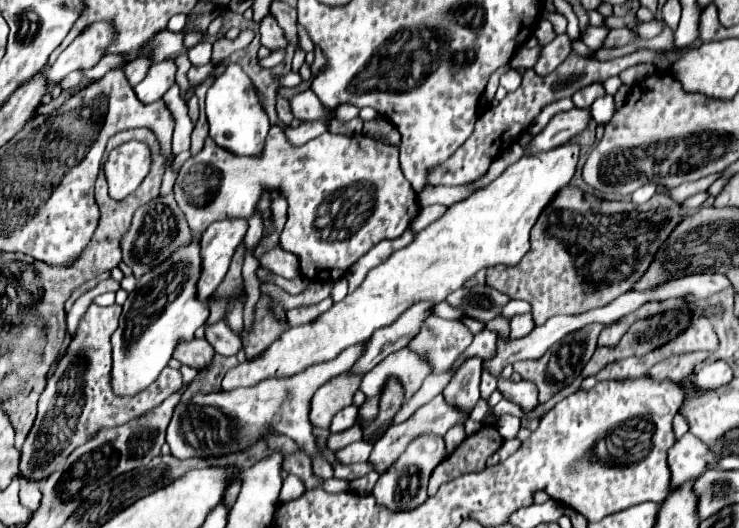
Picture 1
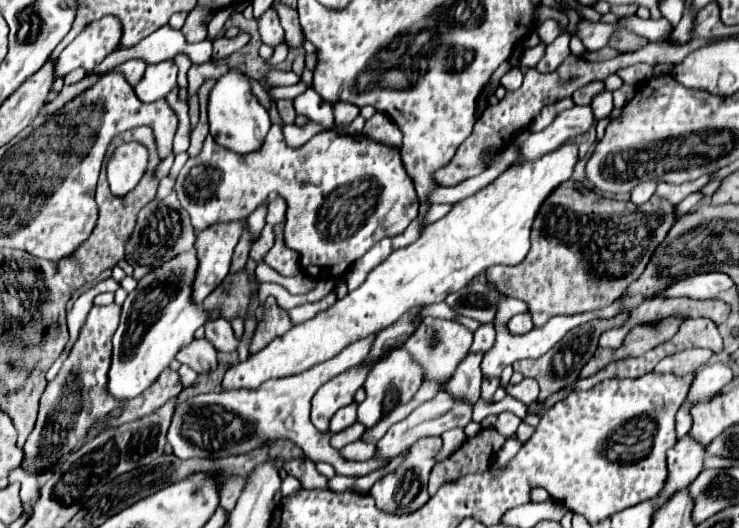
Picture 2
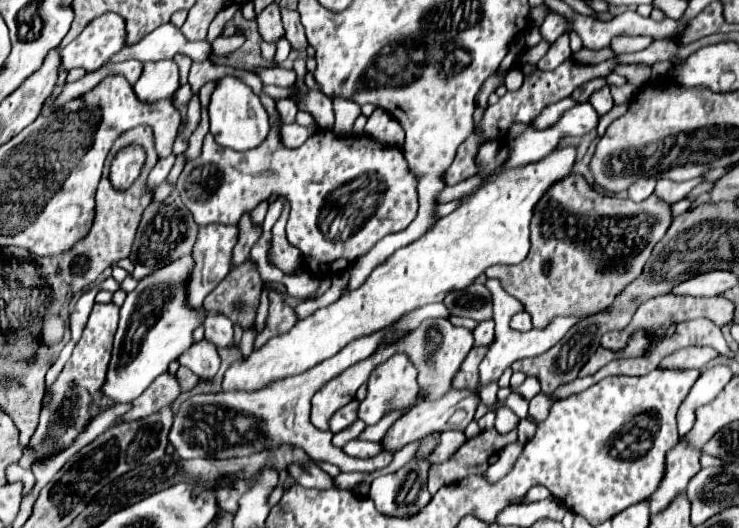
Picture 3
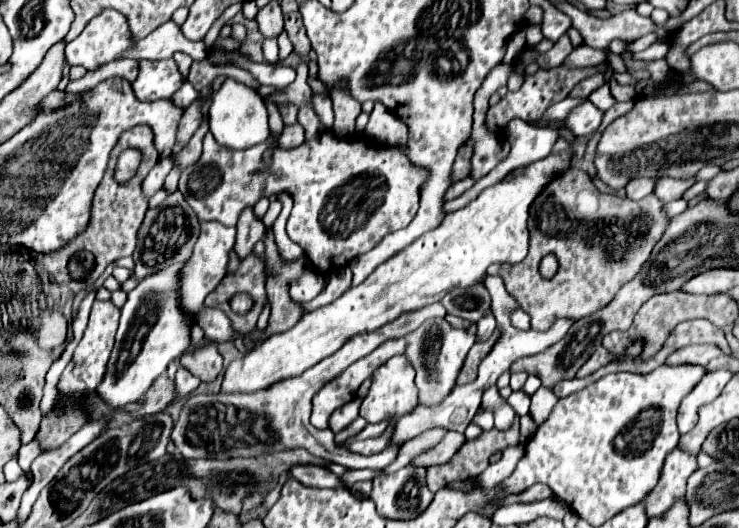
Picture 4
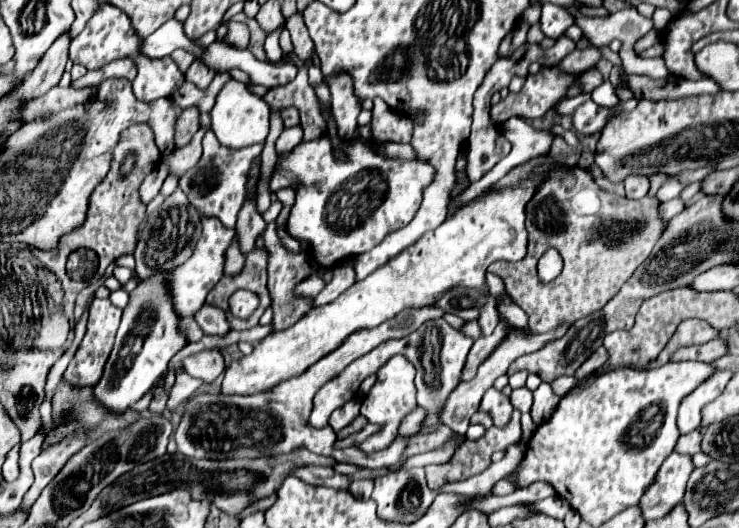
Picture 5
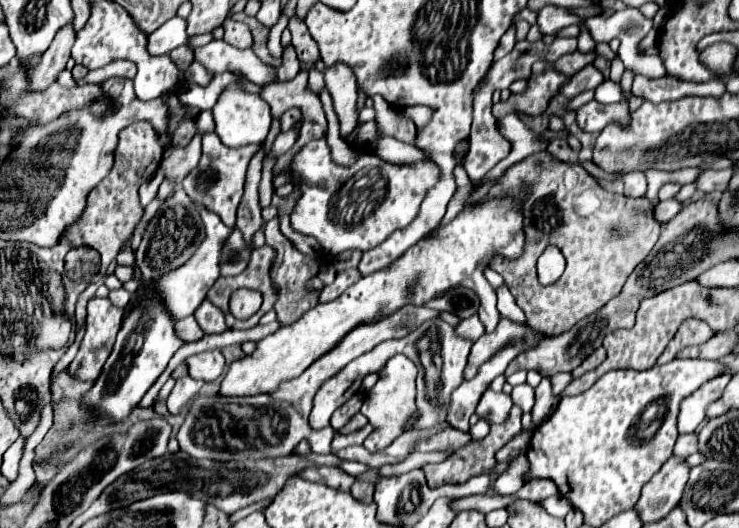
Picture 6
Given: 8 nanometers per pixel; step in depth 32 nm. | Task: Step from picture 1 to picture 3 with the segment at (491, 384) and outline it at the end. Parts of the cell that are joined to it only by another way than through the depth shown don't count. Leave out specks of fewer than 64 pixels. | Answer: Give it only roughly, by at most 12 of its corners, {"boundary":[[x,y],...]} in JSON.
{"boundary":[[498,384],[482,388],[482,402],[486,406],[498,406]]}

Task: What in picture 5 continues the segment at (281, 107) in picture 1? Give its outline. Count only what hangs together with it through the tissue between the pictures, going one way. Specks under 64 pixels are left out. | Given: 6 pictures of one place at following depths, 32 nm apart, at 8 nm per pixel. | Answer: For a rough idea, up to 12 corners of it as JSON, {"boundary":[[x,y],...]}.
{"boundary":[[296,108],[281,111],[284,128],[300,123]]}

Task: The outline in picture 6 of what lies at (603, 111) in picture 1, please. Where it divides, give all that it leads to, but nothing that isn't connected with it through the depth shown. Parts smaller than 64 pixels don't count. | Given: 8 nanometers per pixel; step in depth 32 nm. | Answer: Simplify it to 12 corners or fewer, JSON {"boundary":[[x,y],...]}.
{"boundary":[[604,80],[596,88],[594,100],[612,104],[622,98],[622,86]]}

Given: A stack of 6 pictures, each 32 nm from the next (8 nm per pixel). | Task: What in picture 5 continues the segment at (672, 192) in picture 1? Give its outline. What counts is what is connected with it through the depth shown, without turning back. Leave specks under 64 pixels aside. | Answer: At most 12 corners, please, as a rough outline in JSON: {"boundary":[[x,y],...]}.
{"boundary":[[676,179],[660,188],[660,202],[678,198],[685,186]]}

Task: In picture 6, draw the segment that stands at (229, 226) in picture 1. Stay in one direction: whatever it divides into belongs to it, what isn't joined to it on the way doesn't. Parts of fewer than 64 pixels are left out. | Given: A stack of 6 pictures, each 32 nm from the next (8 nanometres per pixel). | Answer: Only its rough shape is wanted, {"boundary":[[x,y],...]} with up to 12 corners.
{"boundary":[[200,206],[206,240],[182,268],[144,280],[124,308],[158,298],[172,320],[194,314],[232,232]]}

